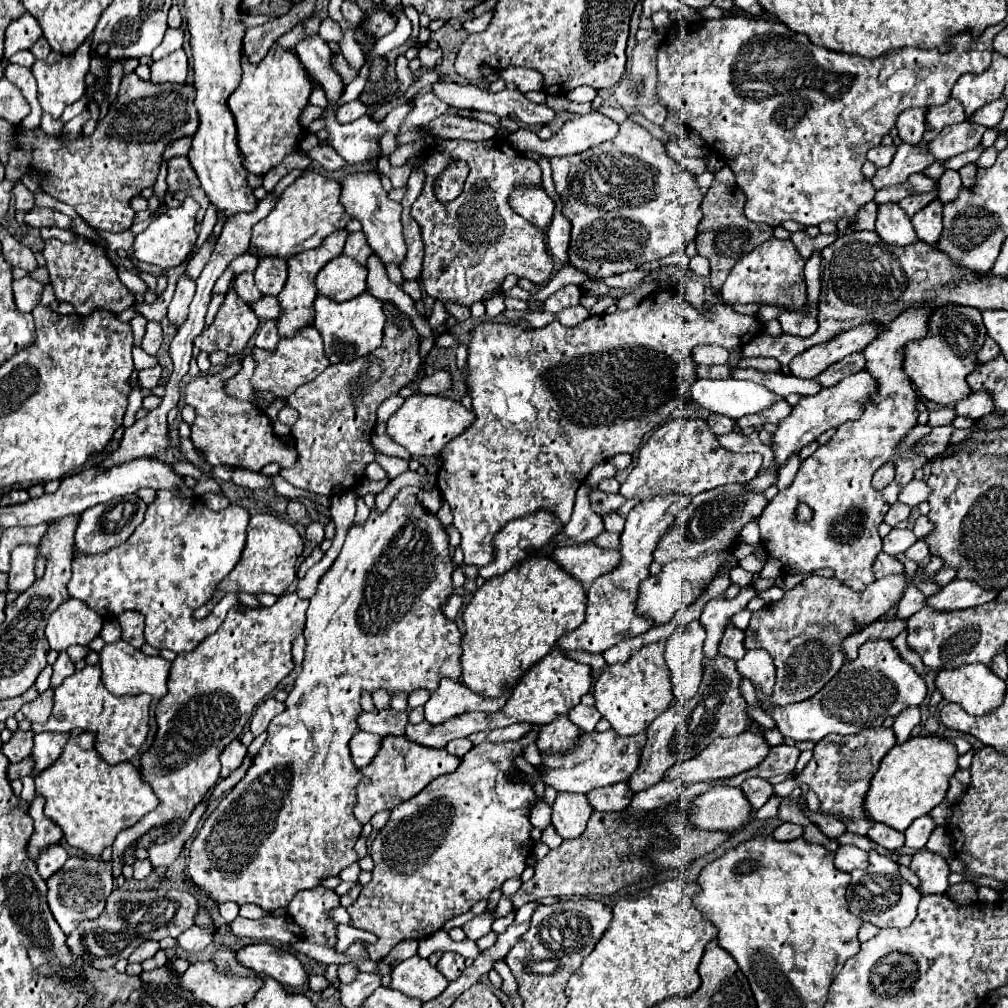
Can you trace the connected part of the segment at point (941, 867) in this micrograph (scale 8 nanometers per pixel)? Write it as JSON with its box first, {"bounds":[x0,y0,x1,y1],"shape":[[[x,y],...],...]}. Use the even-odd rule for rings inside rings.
{"bounds":[909,850,949,896],"shape":[[[921,850],[919,854],[913,856],[909,868],[919,876],[921,884],[919,884],[919,892],[921,896],[929,896],[929,894],[945,894],[949,882],[949,866],[947,860],[941,858],[939,854],[933,854],[929,850]]]}

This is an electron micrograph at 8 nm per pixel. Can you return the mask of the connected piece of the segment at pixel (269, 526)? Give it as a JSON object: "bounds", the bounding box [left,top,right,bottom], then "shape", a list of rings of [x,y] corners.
{"bounds":[195,514,303,618],"shape":[[[271,514],[253,516],[247,528],[247,544],[245,544],[239,564],[219,584],[211,600],[195,612],[195,618],[205,618],[227,592],[249,592],[249,594],[269,592],[269,594],[281,596],[289,588],[289,584],[295,580],[295,564],[301,554],[303,554],[303,538],[291,524]]]}

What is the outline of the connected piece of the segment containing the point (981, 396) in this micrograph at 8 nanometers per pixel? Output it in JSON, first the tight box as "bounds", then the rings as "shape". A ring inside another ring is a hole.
{"bounds":[955,392,993,420],"shape":[[[971,392],[967,400],[961,400],[959,404],[955,404],[957,416],[969,416],[973,420],[987,416],[991,410],[993,410],[993,402],[985,392]]]}

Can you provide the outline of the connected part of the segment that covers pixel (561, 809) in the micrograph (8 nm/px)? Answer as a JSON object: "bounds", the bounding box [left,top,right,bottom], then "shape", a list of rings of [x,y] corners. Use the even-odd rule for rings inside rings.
{"bounds":[553,792,595,838],"shape":[[[559,792],[553,802],[553,826],[561,838],[579,838],[595,812],[585,794]]]}

